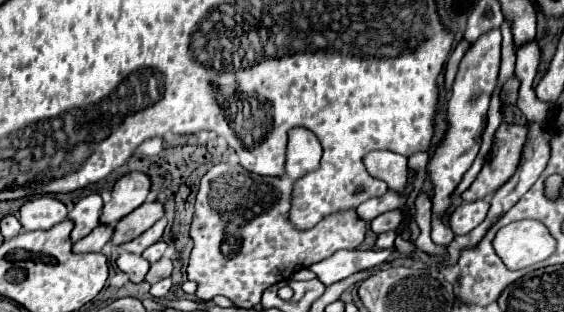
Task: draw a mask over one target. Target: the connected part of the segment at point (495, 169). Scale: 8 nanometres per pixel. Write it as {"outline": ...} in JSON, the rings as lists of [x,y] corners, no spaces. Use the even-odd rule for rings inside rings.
{"outline":[[[501,123],[501,127],[495,133],[495,143],[491,147],[489,153],[489,161],[485,163],[483,171],[479,173],[479,177],[473,181],[473,185],[463,193],[463,201],[477,201],[477,199],[487,199],[491,197],[503,183],[507,183],[507,179],[511,179],[511,175],[517,171],[519,159],[521,159],[521,151],[523,145],[527,141],[527,125],[507,125]]]}

